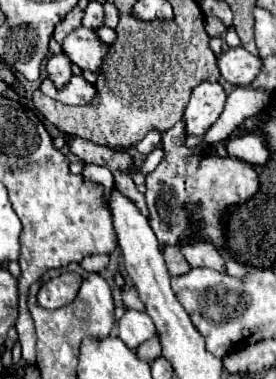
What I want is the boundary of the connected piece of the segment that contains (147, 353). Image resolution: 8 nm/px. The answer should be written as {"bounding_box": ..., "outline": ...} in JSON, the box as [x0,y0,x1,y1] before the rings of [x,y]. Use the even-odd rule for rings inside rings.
{"bounding_box":[136,335,162,363],"outline":[[[154,335],[150,341],[142,343],[142,345],[136,349],[136,353],[138,353],[140,359],[144,359],[144,361],[148,361],[148,363],[152,363],[156,357],[160,357],[160,355],[162,355],[162,345],[160,345],[158,335]]]}

